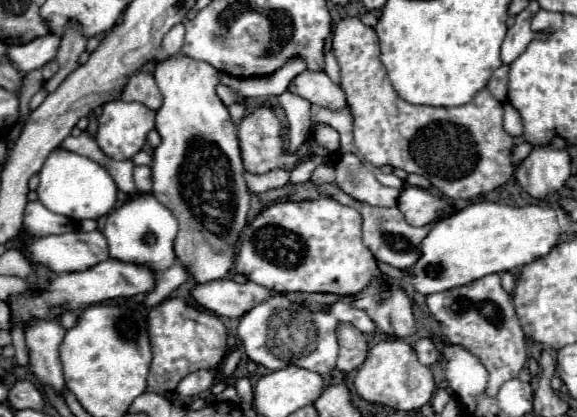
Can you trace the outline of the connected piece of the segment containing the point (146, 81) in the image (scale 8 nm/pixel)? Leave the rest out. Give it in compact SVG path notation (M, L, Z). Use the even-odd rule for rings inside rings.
M146 69L138 71L128 81L128 85L122 91L122 99L124 101L140 101L146 107L150 107L152 111L158 111L160 105L162 105L162 95L158 91L158 85L156 85L152 73L146 71Z

